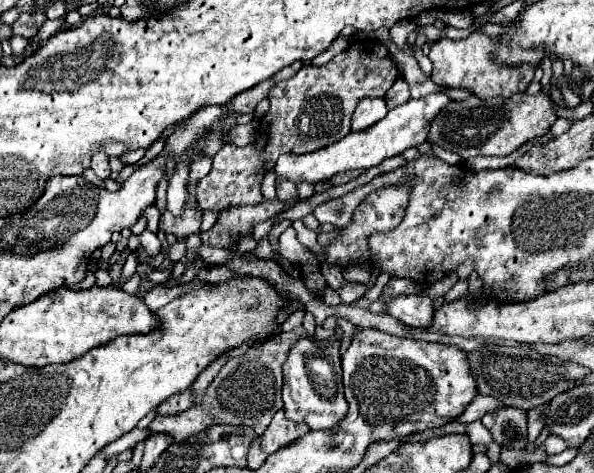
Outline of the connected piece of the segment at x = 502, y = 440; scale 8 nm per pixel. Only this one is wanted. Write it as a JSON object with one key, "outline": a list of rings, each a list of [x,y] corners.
{"outline":[[[497,408],[481,418],[499,446],[525,450],[527,448],[527,420],[519,408]]]}

